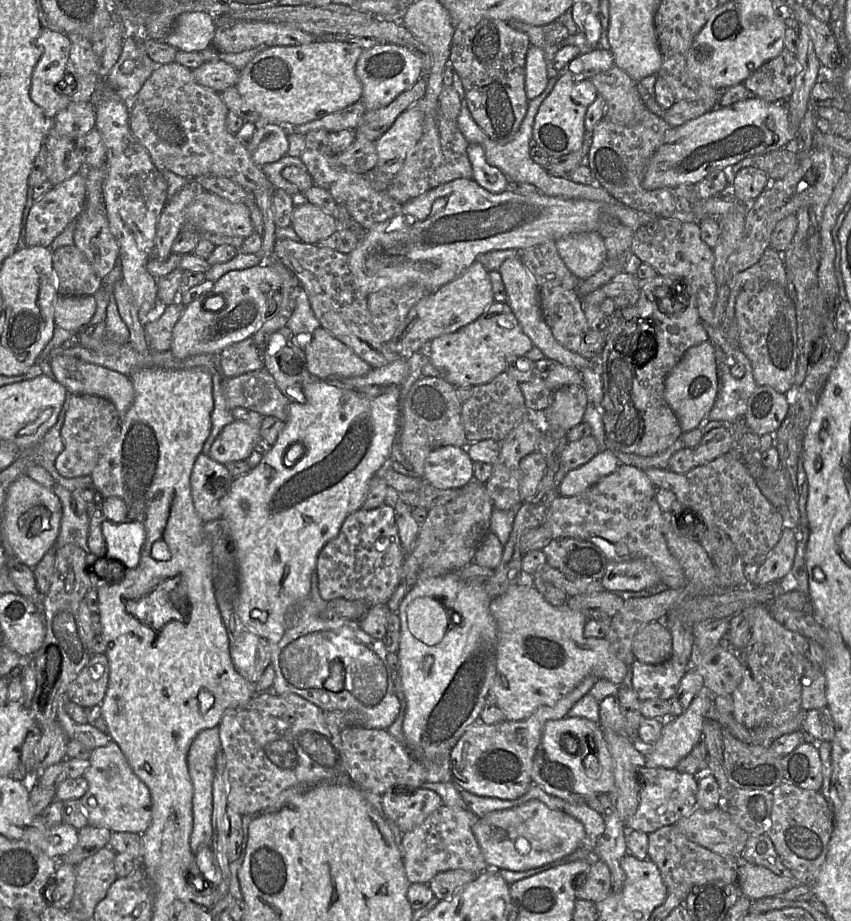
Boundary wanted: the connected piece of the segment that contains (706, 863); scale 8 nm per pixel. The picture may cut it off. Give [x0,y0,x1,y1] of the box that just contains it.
[648,824,741,898]

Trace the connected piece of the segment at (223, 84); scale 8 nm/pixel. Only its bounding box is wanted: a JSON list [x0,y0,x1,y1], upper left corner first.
[192,60,240,93]

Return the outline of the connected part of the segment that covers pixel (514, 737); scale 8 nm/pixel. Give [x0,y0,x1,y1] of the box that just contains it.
[450,676,596,800]

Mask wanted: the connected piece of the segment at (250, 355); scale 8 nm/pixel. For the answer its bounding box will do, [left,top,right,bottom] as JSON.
[220,338,264,377]

